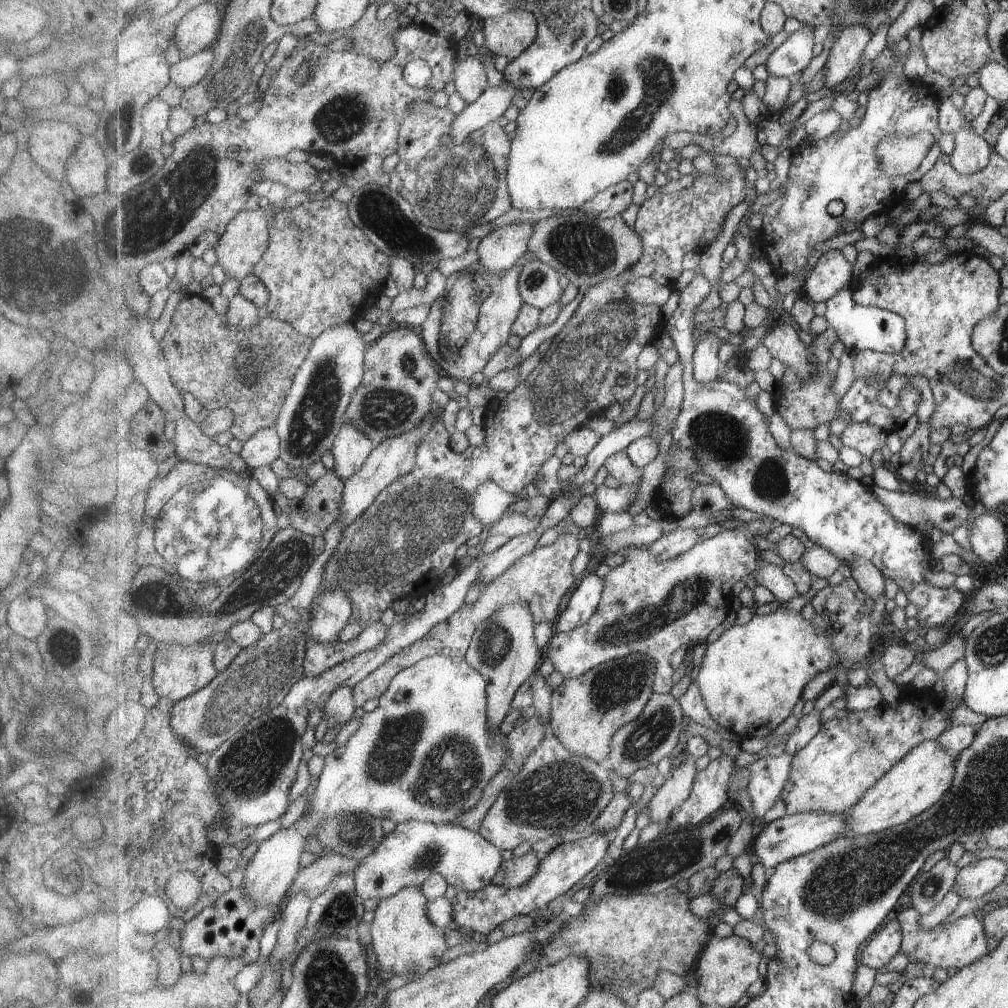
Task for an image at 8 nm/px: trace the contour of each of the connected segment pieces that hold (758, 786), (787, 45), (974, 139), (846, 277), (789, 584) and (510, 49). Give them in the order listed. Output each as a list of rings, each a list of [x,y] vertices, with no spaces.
[[[784,752],[778,757],[767,755],[749,765],[752,777],[748,791],[759,826],[762,816],[777,804],[782,795],[782,790],[790,777],[792,758],[789,753]]]
[[[804,26],[769,55],[765,64],[769,75],[789,78],[803,72],[811,64],[813,45],[816,43],[813,29],[811,26]]]
[[[968,121],[960,133],[956,134],[956,149],[950,159],[957,172],[972,175],[983,170],[995,149],[984,136],[979,136]]]
[[[841,249],[823,253],[803,284],[801,294],[814,304],[826,303],[853,278],[853,267]]]
[[[760,559],[758,569],[754,572],[753,577],[757,584],[765,585],[780,603],[791,602],[793,598],[800,595],[797,585],[783,572],[782,568],[769,564],[763,559]]]
[[[515,9],[498,17],[489,17],[485,20],[484,36],[487,50],[492,56],[506,56],[512,61],[521,56],[538,37],[538,18],[528,10]]]

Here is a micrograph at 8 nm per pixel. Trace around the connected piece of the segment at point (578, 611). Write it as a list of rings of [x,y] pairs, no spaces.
[[[595,574],[587,575],[569,599],[567,608],[560,614],[554,632],[566,633],[591,620],[602,604],[606,582]]]

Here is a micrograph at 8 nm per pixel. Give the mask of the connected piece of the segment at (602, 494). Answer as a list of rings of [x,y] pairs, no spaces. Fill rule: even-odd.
[[[599,483],[593,494],[597,508],[601,510],[601,513],[627,511],[633,501],[638,499],[638,485],[639,483],[637,485],[622,485],[614,489]]]

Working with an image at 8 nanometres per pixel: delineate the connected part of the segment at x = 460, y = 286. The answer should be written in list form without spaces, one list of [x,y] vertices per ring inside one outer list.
[[[530,252],[523,255],[504,276],[489,271],[481,262],[448,276],[450,283],[443,304],[437,346],[427,346],[427,352],[438,362],[440,370],[453,381],[476,381],[495,353],[509,342],[512,326],[521,312],[524,300],[519,281],[524,264],[535,260]]]

